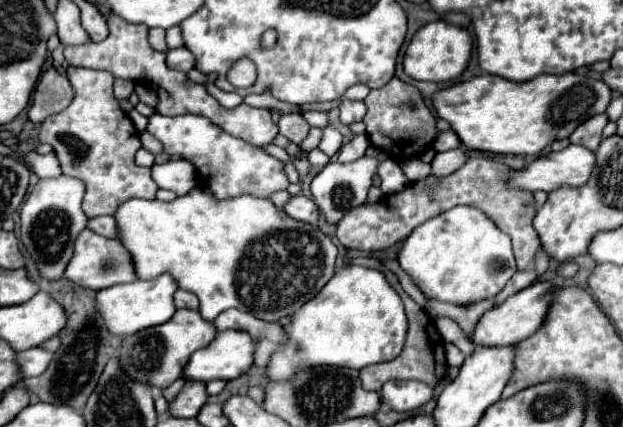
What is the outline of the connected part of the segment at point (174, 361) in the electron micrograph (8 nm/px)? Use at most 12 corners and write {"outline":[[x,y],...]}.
{"outline":[[200,311],[124,339],[118,357],[132,379],[162,389],[180,379],[216,325]]}

